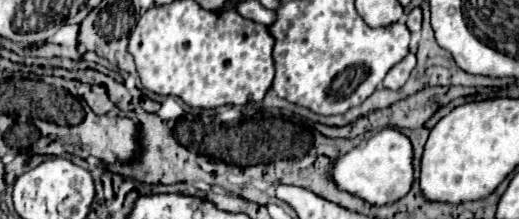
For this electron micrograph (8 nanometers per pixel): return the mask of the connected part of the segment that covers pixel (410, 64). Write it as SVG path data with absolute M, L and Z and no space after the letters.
M406 54L394 68L390 68L390 72L386 74L384 78L384 88L390 88L390 90L398 90L406 84L412 68L416 66L416 56L414 54Z

